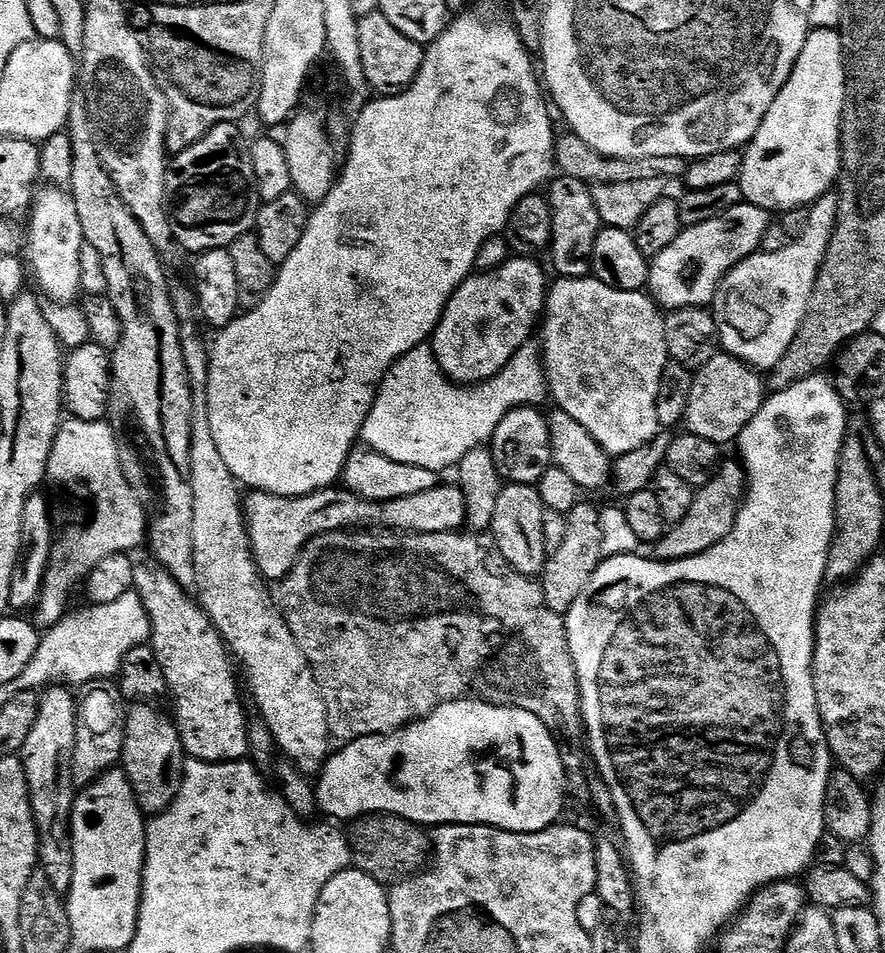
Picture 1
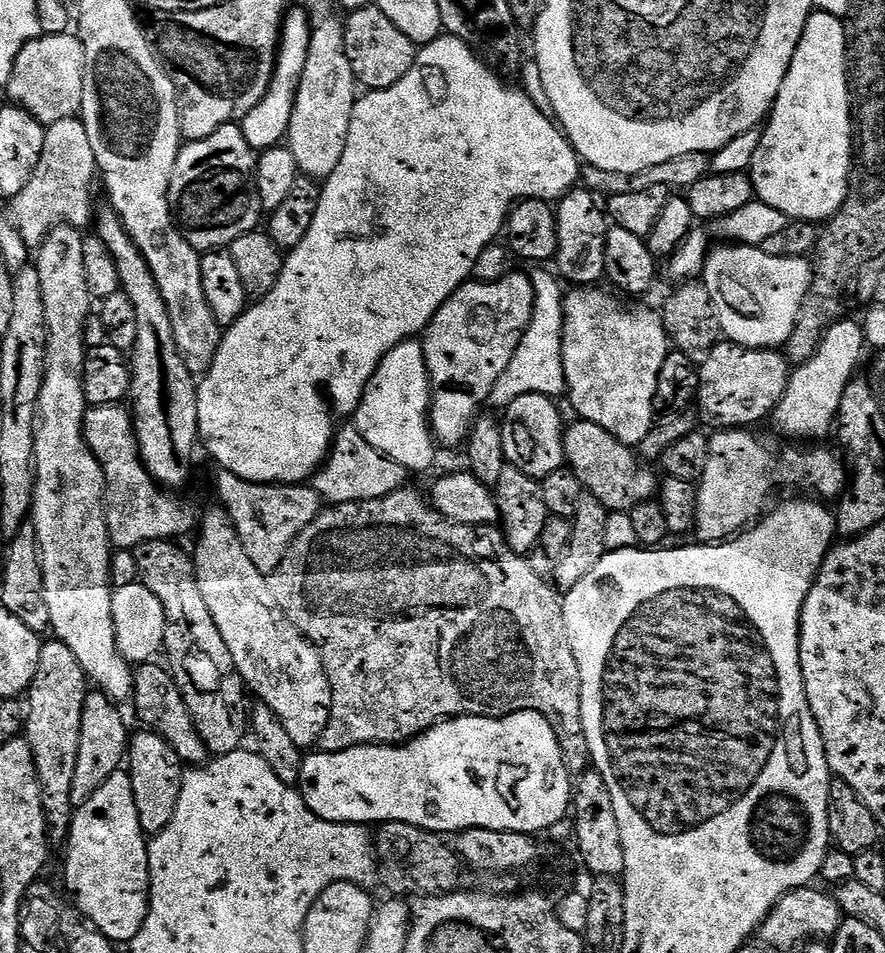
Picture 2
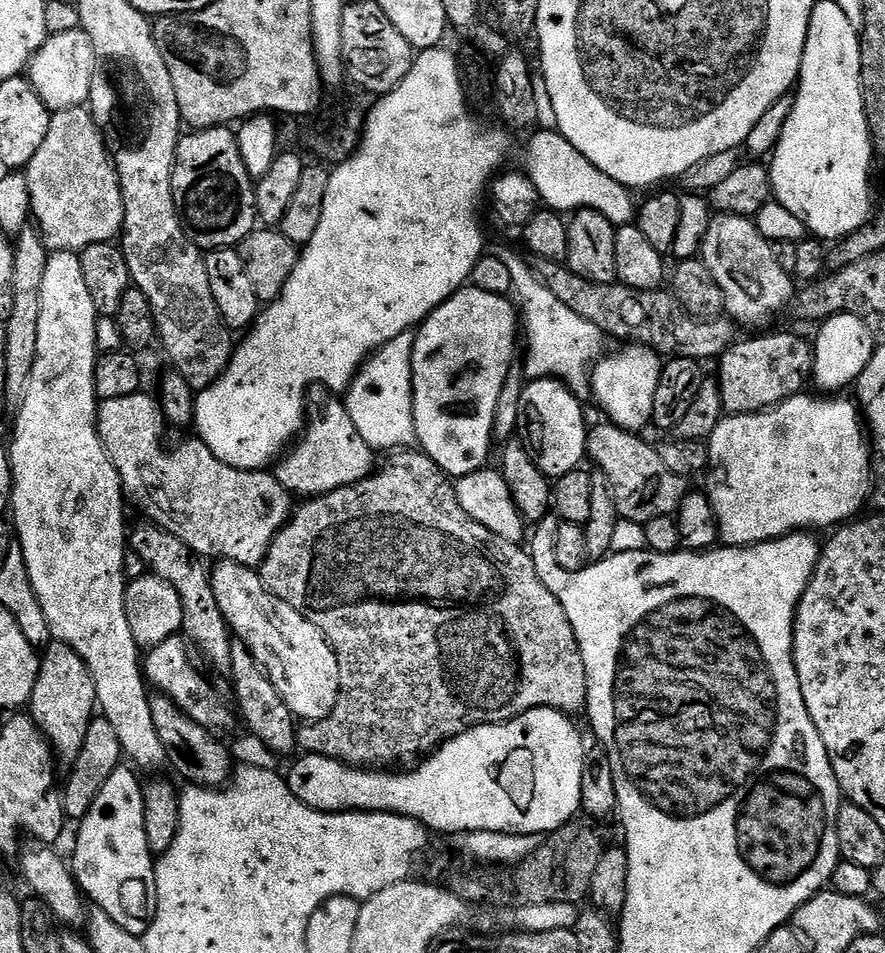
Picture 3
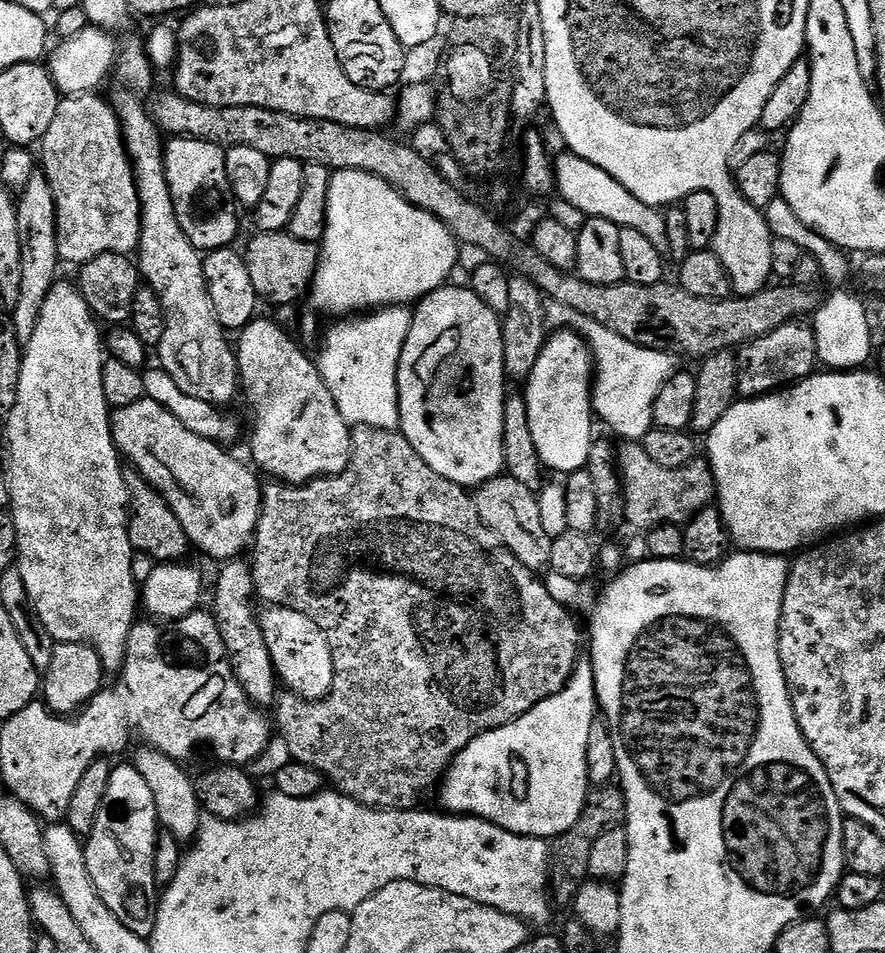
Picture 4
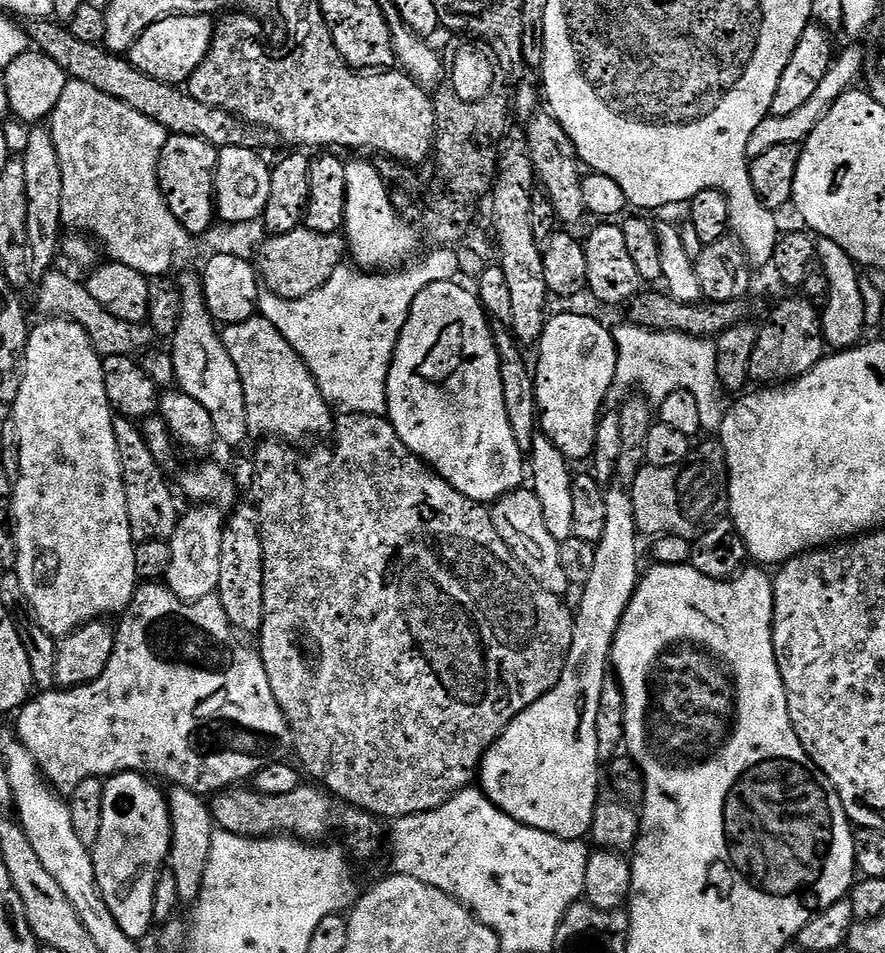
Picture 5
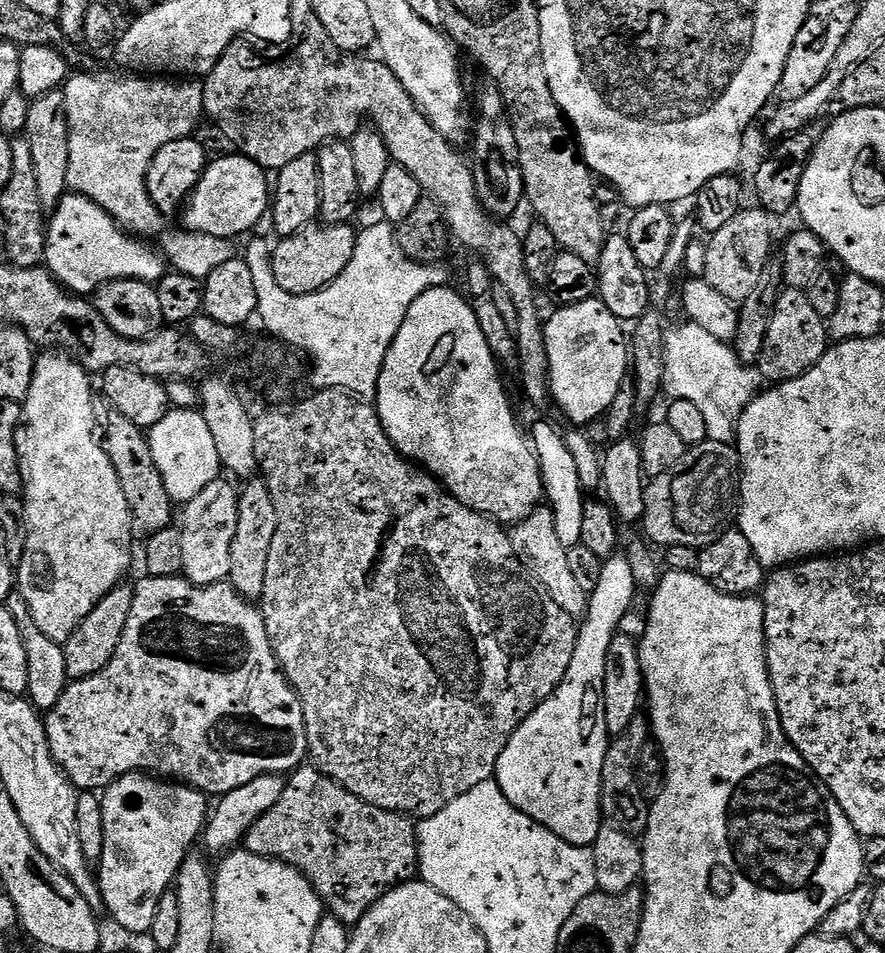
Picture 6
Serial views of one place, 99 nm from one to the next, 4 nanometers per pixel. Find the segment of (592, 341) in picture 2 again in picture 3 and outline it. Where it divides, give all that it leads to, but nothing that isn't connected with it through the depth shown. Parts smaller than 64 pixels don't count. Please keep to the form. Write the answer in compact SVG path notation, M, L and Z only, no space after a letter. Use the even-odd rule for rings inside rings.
M628 344L621 352L609 351L600 357L590 369L590 392L596 395L600 408L605 412L611 423L625 428L628 432L639 433L640 428L652 424L652 411L654 410L654 393L658 391L658 378L662 367L662 357L653 348L645 348L643 344Z

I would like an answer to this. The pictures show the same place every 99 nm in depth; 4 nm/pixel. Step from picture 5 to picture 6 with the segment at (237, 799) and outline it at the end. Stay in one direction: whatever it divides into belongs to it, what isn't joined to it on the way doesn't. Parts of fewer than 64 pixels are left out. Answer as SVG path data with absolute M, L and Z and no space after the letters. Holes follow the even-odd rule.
M301 766L291 773L282 798L278 798L272 809L250 826L242 844L249 852L297 868L314 886L325 909L349 926L355 926L366 910L373 908L390 889L413 879L420 862L413 817L362 802L362 798L338 786L338 782L319 772L315 766Z

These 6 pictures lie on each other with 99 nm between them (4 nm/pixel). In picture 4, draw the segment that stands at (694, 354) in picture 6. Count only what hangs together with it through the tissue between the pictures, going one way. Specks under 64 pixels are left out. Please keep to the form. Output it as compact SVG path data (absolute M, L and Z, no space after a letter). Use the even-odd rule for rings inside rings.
M553 300L545 303L544 314L553 329L578 332L587 340L594 357L592 395L600 398L608 392L608 424L612 427L611 435L621 436L619 439L624 442L643 441L646 433L654 427L654 398L658 398L658 390L662 390L664 383L677 372L677 357L670 352L638 346L622 338L622 334L614 334L614 330L606 330L606 326L578 314L578 310L570 310Z

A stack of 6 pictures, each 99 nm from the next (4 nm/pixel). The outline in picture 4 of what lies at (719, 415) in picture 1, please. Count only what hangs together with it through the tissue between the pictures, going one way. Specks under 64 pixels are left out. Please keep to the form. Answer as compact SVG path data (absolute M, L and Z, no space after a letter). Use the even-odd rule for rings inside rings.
M797 318L778 326L770 334L757 340L749 340L739 349L738 393L744 398L766 396L781 386L799 384L817 371L820 355L816 341L816 329L811 323Z

